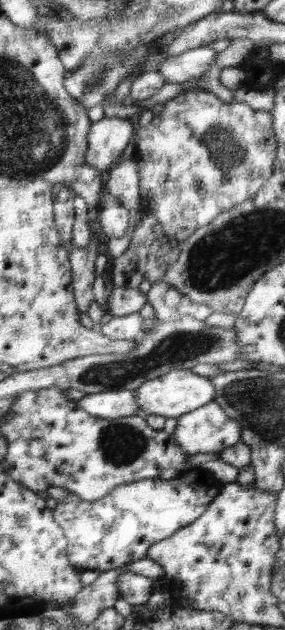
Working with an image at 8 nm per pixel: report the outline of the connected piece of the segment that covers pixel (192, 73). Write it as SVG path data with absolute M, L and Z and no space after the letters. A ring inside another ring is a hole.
M202 45L161 62L157 70L160 76L164 76L166 83L184 84L204 75L215 63L217 53L214 48Z

